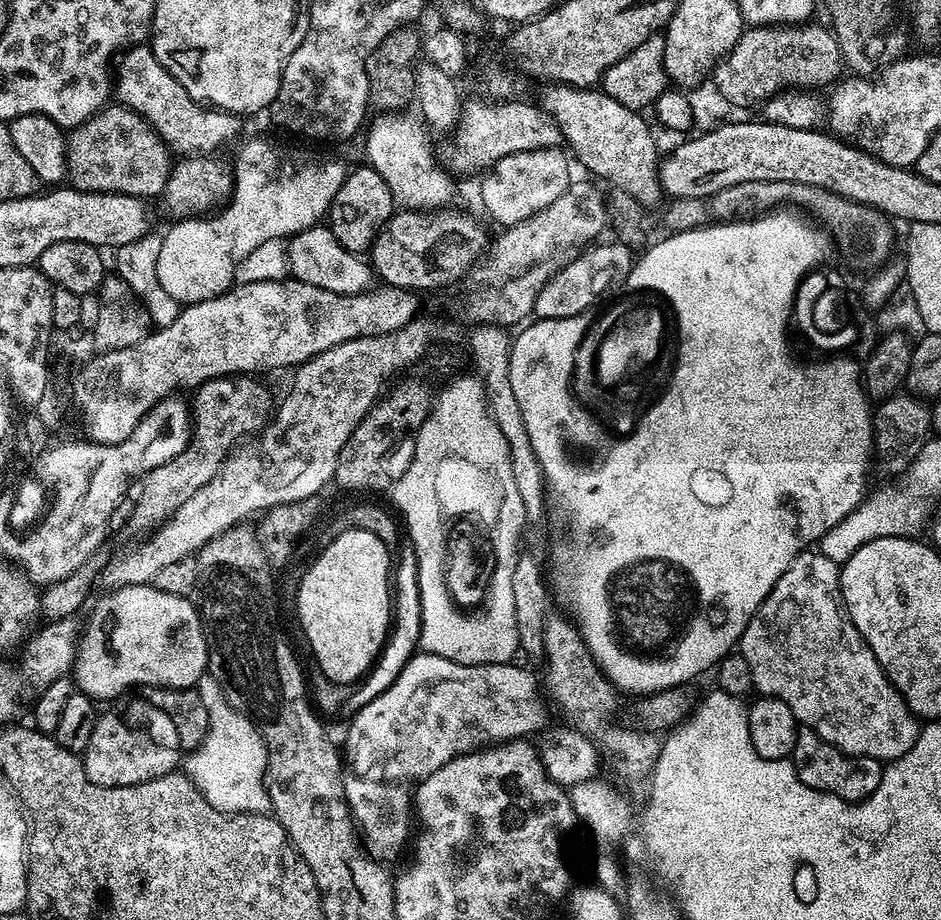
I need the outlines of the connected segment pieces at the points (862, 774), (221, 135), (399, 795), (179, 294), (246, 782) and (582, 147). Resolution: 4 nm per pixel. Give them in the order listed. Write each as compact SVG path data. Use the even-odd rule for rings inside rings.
M803 726L796 729L796 741L790 759L796 767L796 777L803 784L819 792L829 792L849 802L859 802L874 794L884 773L881 761L869 756L850 756L841 748L836 748L822 739L813 728Z
M148 46L127 49L119 57L114 68L114 96L115 99L120 99L117 101L123 107L129 108L131 112L137 112L176 154L219 153L219 148L226 147L240 132L241 117L234 112L222 112L219 108L205 107L200 101L190 98L190 94L182 86L182 82L175 80L170 74L170 70L166 70L166 66L162 66L162 62L158 62L158 58L154 58L151 47Z
M353 775L344 780L344 800L357 826L362 847L373 860L389 862L404 848L404 843L413 835L414 800L400 784L387 784L384 780Z
M252 140L242 145L234 163L234 187L226 204L228 210L220 218L177 219L173 223L176 225L168 233L163 233L157 264L162 288L177 297L184 306L221 296L233 287L240 265L251 252L262 246L262 242L291 238L319 225L327 217L328 207L334 202L334 194L338 194L345 175L346 168L338 161L319 156L308 148L291 148L288 144L275 144L272 140Z
M211 674L200 679L198 691L206 705L210 726L206 738L193 752L187 753L182 768L194 782L194 786L219 812L235 814L246 812L250 816L262 816L272 811L268 787L264 784L264 771L268 765L268 751L258 730L226 698L222 686Z
M553 83L547 87L538 99L539 107L560 129L563 143L570 152L572 147L571 155L580 159L586 171L593 172L588 174L597 181L606 180L622 189L645 209L652 210L656 203L659 205L662 197L658 171L661 157L656 156L656 140L647 122L640 117L643 115L635 108L622 106L622 102L614 102L614 98L595 87L571 88L568 84Z

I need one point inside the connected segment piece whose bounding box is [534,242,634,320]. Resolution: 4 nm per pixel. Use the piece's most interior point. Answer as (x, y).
(586, 278)

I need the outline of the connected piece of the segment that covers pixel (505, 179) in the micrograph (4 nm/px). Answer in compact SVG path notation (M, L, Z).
M549 146L510 154L498 163L487 169L484 185L480 188L480 200L484 208L496 220L501 220L501 225L517 224L534 214L538 210L546 210L554 198L558 198L570 183L568 176L568 160L564 157L565 149L560 146Z

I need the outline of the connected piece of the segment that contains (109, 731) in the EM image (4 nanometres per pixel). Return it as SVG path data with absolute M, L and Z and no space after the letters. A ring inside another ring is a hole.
M112 712L105 716L104 713L97 715L94 734L90 734L90 746L86 746L82 753L84 773L90 782L107 788L134 786L150 782L154 778L162 778L177 771L182 760L181 753L169 744L159 744L158 741L151 740L146 733L131 728L122 717L115 716Z

